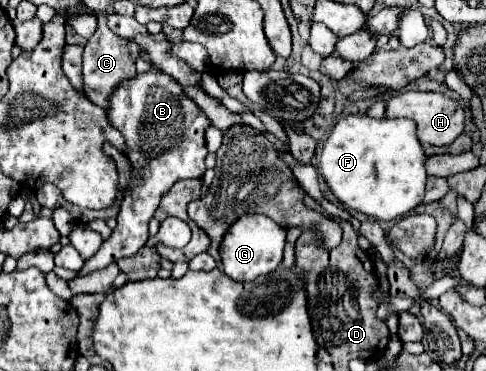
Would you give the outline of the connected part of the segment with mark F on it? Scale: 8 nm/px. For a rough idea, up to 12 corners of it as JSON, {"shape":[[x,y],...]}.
{"shape":[[341,118],[321,176],[373,220],[421,204],[413,120]]}

